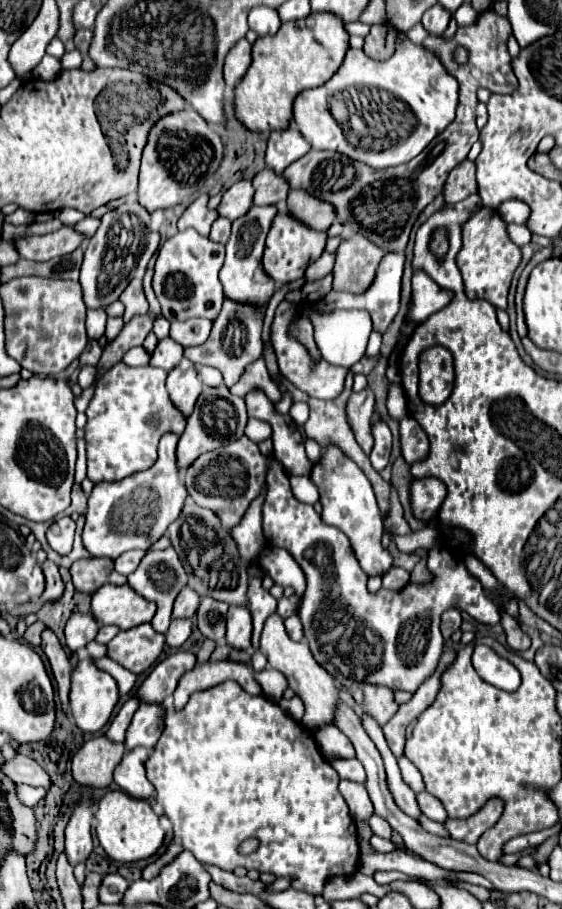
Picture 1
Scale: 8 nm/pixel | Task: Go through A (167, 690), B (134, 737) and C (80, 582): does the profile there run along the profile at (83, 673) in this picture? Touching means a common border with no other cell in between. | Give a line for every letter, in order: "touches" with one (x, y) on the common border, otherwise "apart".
A: apart
B: apart
C: apart

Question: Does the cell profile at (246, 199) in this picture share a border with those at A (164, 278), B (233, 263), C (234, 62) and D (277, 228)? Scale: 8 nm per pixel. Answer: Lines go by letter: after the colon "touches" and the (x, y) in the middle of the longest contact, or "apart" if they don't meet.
A: apart
B: touches (244, 215)
C: apart
D: apart

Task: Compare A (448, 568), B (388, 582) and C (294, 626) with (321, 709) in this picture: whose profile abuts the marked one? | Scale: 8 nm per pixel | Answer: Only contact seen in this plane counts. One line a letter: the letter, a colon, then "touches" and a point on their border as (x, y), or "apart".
A: touches (318, 662)
B: apart
C: touches (288, 633)

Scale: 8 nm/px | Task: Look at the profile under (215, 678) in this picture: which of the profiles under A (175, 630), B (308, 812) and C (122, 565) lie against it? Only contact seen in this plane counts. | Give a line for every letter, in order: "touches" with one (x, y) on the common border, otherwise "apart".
A: apart
B: touches (215, 686)
C: apart

